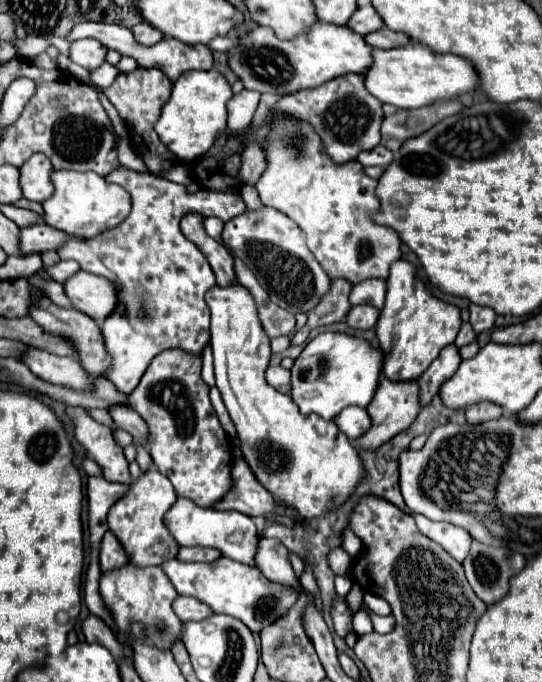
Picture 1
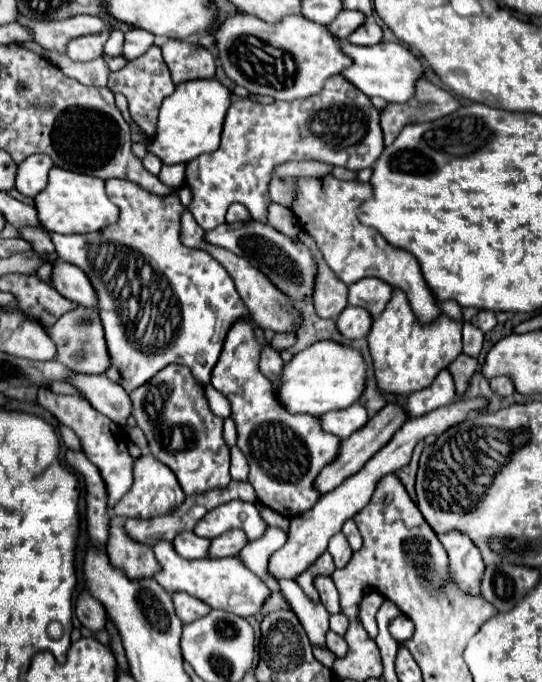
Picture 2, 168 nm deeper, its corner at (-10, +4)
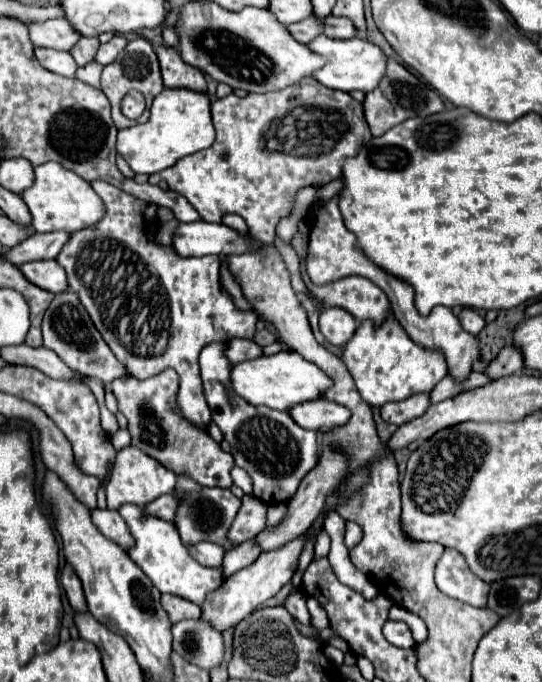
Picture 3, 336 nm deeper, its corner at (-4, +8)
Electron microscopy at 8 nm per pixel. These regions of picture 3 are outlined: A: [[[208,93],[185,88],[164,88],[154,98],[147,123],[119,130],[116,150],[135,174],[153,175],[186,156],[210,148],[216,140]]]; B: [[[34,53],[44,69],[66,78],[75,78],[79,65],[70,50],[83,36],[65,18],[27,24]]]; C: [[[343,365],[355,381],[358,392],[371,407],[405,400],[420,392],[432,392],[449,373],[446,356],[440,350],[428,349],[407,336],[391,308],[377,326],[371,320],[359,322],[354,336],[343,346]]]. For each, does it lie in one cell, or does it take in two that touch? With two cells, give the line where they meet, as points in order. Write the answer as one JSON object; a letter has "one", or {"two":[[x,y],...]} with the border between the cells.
{"A":"one","B":{"two":[[35,48],[37,46],[45,46],[69,52]]},"C":"one"}

